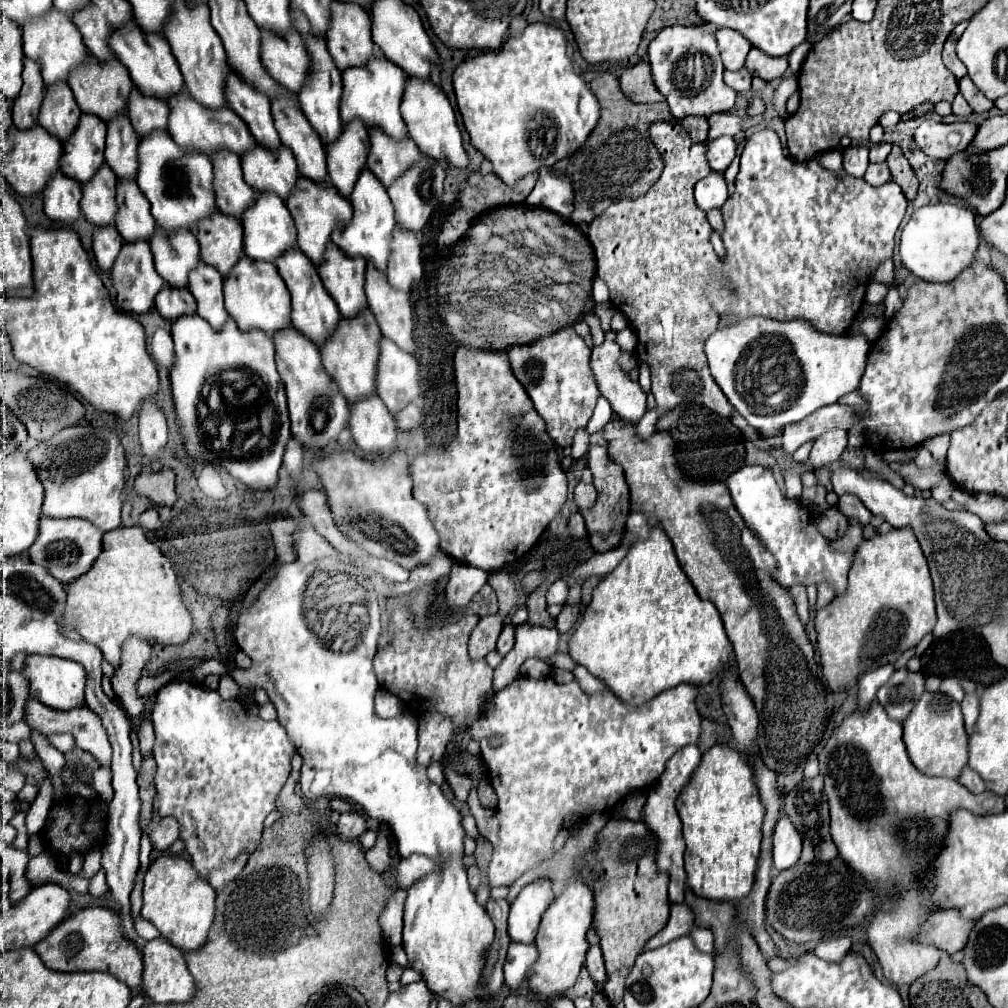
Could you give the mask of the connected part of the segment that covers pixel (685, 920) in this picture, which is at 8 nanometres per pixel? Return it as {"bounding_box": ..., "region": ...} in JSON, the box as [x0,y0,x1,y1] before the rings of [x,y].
{"bounding_box":[646,904,694,950],"region":[[[670,904],[670,920],[668,924],[654,936],[648,940],[646,950],[654,950],[660,948],[664,944],[668,944],[670,940],[676,940],[678,936],[684,936],[692,930],[694,926],[694,914],[686,904]]]}

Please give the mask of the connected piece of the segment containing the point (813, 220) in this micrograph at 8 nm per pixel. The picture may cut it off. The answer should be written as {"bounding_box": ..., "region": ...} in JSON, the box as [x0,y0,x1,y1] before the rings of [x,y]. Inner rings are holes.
{"bounding_box":[706,128,908,334],"region":[[[764,128],[748,138],[748,144],[746,144],[746,148],[742,152],[742,158],[740,158],[740,172],[738,172],[736,182],[734,182],[734,194],[722,206],[724,232],[720,236],[722,236],[722,242],[724,242],[724,248],[726,248],[726,258],[722,260],[720,276],[712,278],[710,284],[706,286],[706,296],[708,296],[710,304],[712,304],[712,308],[720,314],[720,318],[726,320],[726,324],[740,322],[740,320],[744,320],[748,316],[764,316],[764,318],[772,318],[772,320],[804,318],[804,320],[812,322],[812,326],[818,328],[820,332],[844,334],[850,328],[850,324],[854,322],[856,312],[860,310],[860,306],[864,302],[866,286],[868,286],[868,280],[870,280],[874,268],[878,268],[886,258],[892,258],[894,236],[896,236],[896,230],[898,230],[898,226],[900,226],[900,222],[902,222],[902,218],[906,214],[906,206],[908,206],[908,202],[906,202],[906,198],[902,194],[902,188],[896,182],[890,180],[888,184],[882,184],[880,188],[874,188],[874,186],[866,184],[866,180],[854,178],[854,176],[846,174],[844,170],[840,174],[834,174],[832,170],[822,168],[816,158],[808,160],[808,162],[796,162],[794,158],[788,158],[784,154],[778,134],[774,130],[770,130],[770,128]],[[720,278],[726,278],[730,284],[728,286],[720,284],[718,282]]]}

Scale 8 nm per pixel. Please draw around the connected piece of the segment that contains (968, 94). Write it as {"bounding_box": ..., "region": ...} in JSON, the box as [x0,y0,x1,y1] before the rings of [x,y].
{"bounding_box":[960,76,994,112],"region":[[[964,76],[962,80],[960,80],[960,92],[962,92],[962,96],[966,98],[966,102],[974,108],[974,112],[988,112],[988,110],[992,110],[994,108],[994,102],[992,100],[988,100],[976,86],[974,86],[974,82],[968,78],[968,76]]]}

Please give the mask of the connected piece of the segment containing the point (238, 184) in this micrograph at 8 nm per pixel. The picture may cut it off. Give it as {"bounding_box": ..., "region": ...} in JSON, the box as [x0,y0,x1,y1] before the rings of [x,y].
{"bounding_box":[212,152,256,218],"region":[[[222,152],[222,156],[214,156],[212,164],[218,210],[240,218],[242,212],[256,198],[254,188],[250,188],[242,178],[240,156],[230,156],[230,152]]]}

